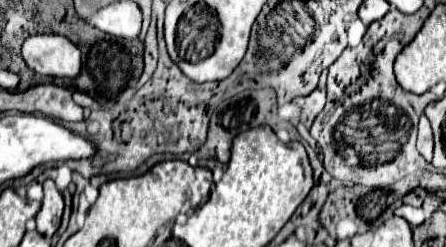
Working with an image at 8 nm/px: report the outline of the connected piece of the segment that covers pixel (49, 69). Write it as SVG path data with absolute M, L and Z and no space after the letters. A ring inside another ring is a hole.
M30 35L22 43L22 57L40 75L76 77L82 67L80 49L62 35Z

